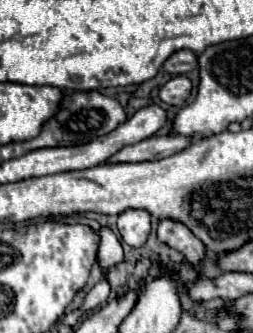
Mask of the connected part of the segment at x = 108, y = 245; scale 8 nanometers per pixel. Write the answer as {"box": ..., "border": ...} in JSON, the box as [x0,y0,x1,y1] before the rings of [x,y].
{"box":[96,227,124,275],"border":[[[100,227],[98,231],[98,255],[96,255],[104,275],[108,275],[108,269],[124,261],[124,251],[118,241],[118,237],[108,227]]]}

